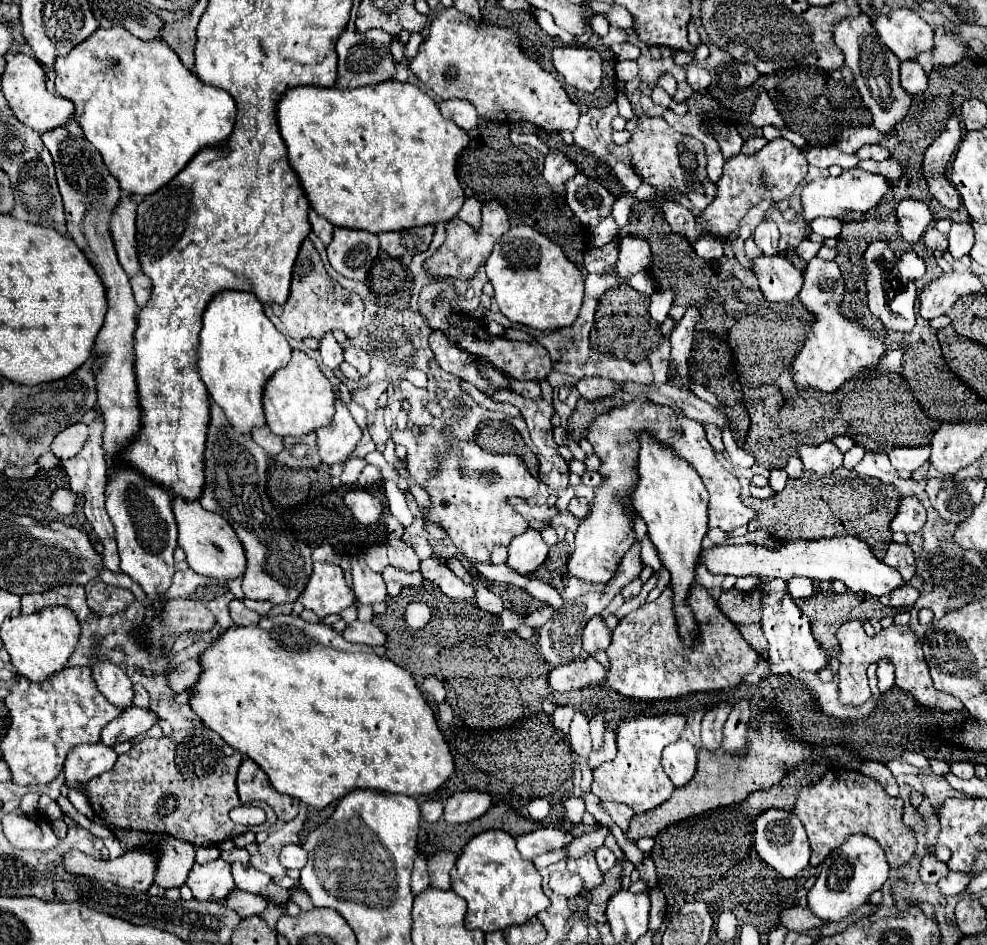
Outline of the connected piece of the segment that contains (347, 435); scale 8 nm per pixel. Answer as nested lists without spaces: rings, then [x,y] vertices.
[[[337,400],[335,408],[337,414],[331,420],[331,424],[315,432],[319,444],[319,456],[329,466],[337,462],[345,462],[355,450],[357,442],[361,440],[361,428],[355,424],[347,406],[343,406]]]

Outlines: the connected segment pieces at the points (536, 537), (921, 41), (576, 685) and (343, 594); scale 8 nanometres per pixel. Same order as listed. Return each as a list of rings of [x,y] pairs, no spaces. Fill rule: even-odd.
[[[527,528],[521,536],[511,540],[507,564],[515,568],[519,574],[531,574],[545,562],[547,552],[549,546],[543,542],[541,532]]]
[[[897,8],[887,16],[879,16],[873,26],[879,32],[881,42],[903,62],[913,60],[917,54],[935,46],[933,28],[913,10]]]
[[[591,656],[553,668],[549,674],[549,690],[559,694],[579,690],[589,684],[605,684],[605,668]]]
[[[313,562],[313,574],[299,596],[299,602],[319,618],[339,614],[353,604],[353,590],[347,586],[343,570],[331,562]]]

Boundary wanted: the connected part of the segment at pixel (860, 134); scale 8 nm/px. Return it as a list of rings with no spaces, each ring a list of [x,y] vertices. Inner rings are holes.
[[[859,126],[859,128],[849,128],[837,138],[837,148],[843,152],[857,152],[865,144],[875,144],[883,134],[877,132],[873,126]]]

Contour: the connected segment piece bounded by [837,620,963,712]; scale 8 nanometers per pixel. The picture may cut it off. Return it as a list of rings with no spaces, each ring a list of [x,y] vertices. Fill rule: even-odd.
[[[847,622],[837,630],[837,642],[841,648],[841,670],[839,670],[839,696],[843,704],[863,704],[867,700],[867,666],[871,662],[879,662],[883,656],[891,658],[891,662],[895,664],[895,684],[913,694],[921,704],[929,706],[929,708],[941,708],[943,712],[951,712],[951,710],[961,710],[963,704],[961,700],[943,694],[939,690],[933,688],[931,676],[929,676],[929,666],[925,664],[923,658],[923,650],[921,650],[921,640],[913,634],[913,630],[909,626],[897,626],[891,624],[889,628],[883,628],[881,632],[877,632],[875,636],[867,636],[863,630],[863,622]]]

